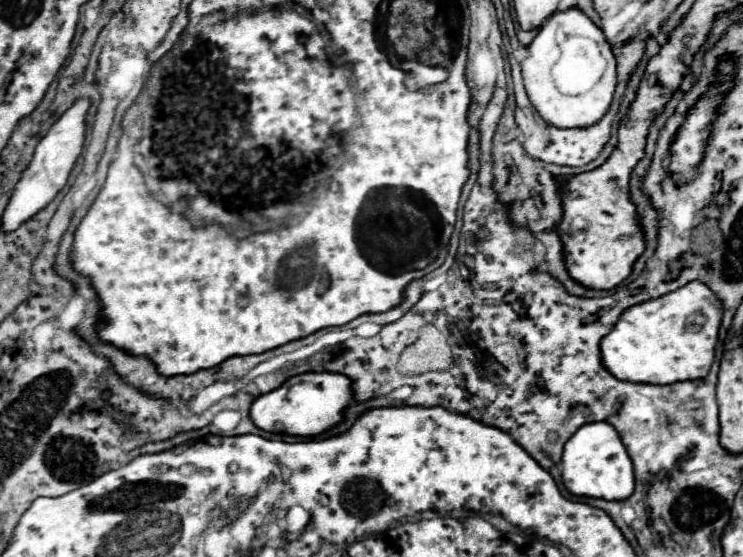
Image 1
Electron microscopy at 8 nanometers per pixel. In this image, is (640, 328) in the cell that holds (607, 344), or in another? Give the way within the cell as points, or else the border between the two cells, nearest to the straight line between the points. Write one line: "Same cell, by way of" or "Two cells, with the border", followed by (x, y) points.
Same cell, by way of (624, 333)

